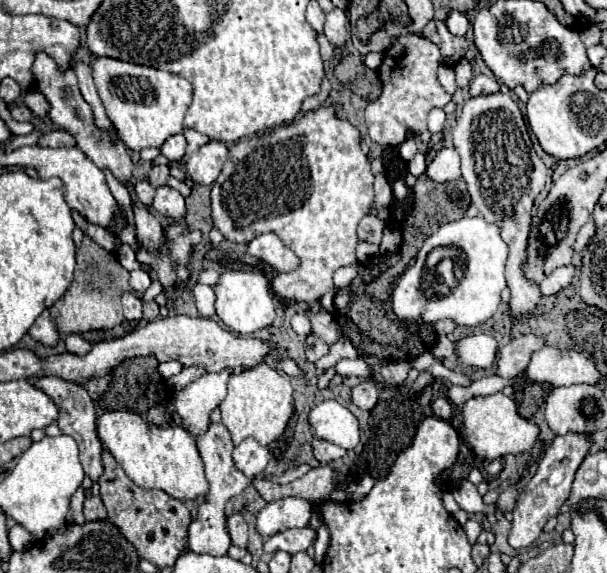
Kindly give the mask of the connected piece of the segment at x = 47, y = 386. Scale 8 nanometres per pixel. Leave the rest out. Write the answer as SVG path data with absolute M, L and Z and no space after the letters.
M44 376L34 386L38 390L46 392L52 398L52 402L60 408L58 426L60 426L62 434L68 434L68 436L72 436L78 442L78 448L80 448L80 464L82 464L86 476L100 478L102 472L104 472L102 460L100 460L102 444L100 444L100 438L96 436L96 412L94 412L94 402L88 396L88 392L82 386L78 386L78 384L66 382L66 380L56 378L56 376Z

